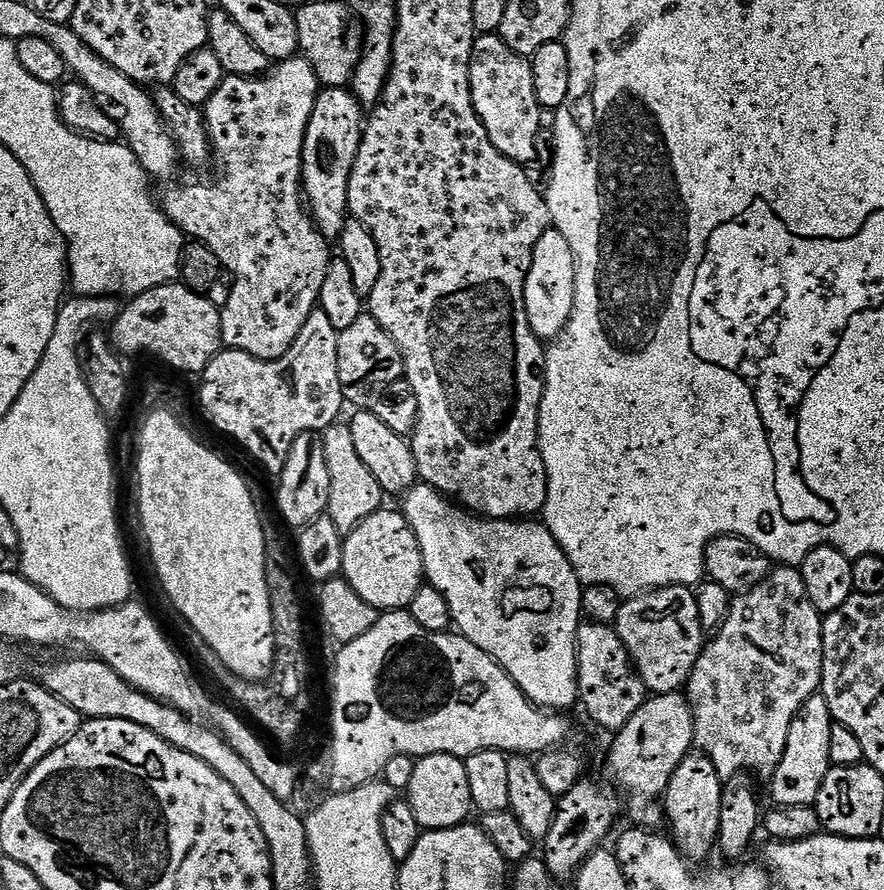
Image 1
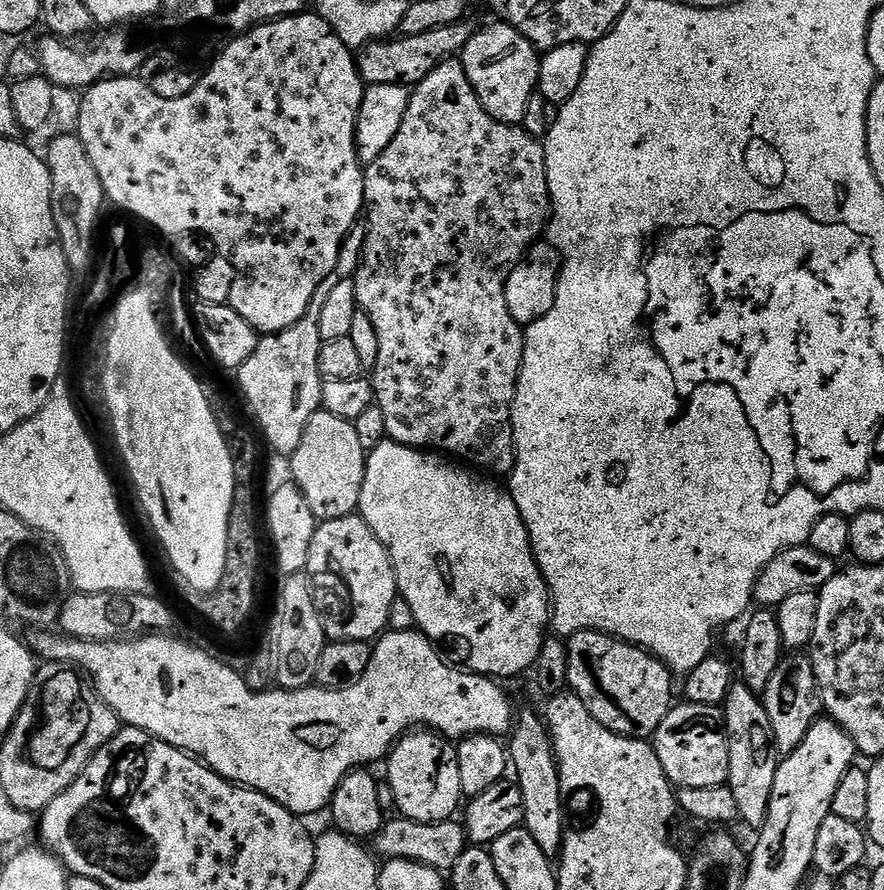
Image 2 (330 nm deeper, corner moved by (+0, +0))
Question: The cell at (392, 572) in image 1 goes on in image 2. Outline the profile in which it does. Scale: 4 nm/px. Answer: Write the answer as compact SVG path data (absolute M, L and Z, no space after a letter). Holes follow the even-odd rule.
M353 514L346 518L323 521L316 529L314 542L310 542L310 558L306 572L311 583L317 589L324 588L325 594L334 603L340 604L341 610L344 611L344 625L338 632L339 639L372 642L388 628L390 606L394 606L394 602L398 598L396 571L392 568L392 559L386 546L382 546L382 542L374 534L374 530L370 530L370 526L365 522L363 516Z

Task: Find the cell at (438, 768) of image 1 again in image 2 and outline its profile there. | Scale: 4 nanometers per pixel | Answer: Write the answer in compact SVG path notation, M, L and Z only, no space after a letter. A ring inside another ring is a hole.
M413 730L397 742L388 753L386 782L394 790L395 811L405 820L433 824L453 819L456 807L462 804L458 782L456 744L431 730Z

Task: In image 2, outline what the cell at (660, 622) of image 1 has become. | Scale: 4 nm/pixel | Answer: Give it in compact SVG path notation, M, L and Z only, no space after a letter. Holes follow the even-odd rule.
M575 632L567 637L568 688L586 705L586 710L614 734L651 737L662 718L674 707L674 674L646 648L628 644L604 632Z

